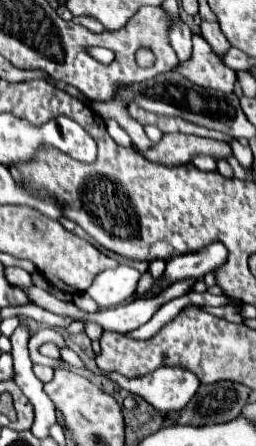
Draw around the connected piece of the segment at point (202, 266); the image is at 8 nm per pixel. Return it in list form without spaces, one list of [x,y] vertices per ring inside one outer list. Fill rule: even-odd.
[[[216,240],[198,252],[170,258],[166,262],[166,272],[160,284],[162,288],[166,288],[184,278],[204,278],[204,274],[220,268],[226,262],[226,256],[228,256],[226,246]]]

